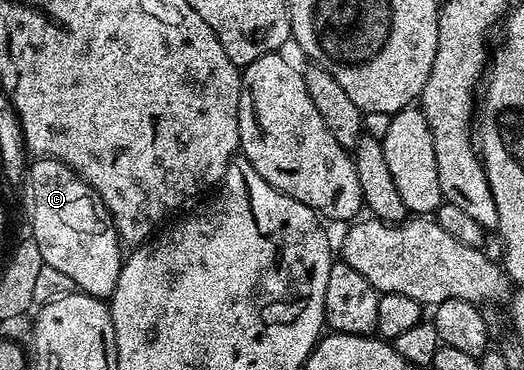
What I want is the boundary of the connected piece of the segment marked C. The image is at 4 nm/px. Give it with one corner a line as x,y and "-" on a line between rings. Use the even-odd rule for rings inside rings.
37,158
30,167
30,192
32,191
32,233
31,238
36,241
39,252
42,253
42,261
45,267
50,269
59,269
61,273
66,273
66,277
70,277
70,281
74,281
77,292
92,295
95,299
107,300
114,293
114,289
118,285
118,277
124,270
125,256
120,255
120,247
122,248
122,240
119,232
116,231
116,222
112,219
111,213
106,205
100,200
100,194
93,189
83,177
74,169
70,169
62,161
57,159
41,159

